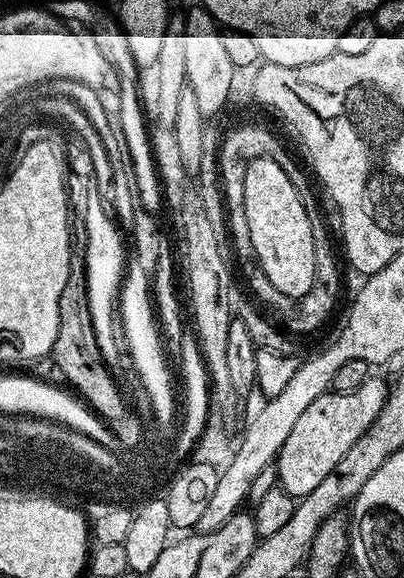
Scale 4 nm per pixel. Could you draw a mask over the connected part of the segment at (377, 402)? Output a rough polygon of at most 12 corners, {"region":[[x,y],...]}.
{"region":[[388,381],[328,390],[293,425],[278,487],[301,498],[373,426]]}

